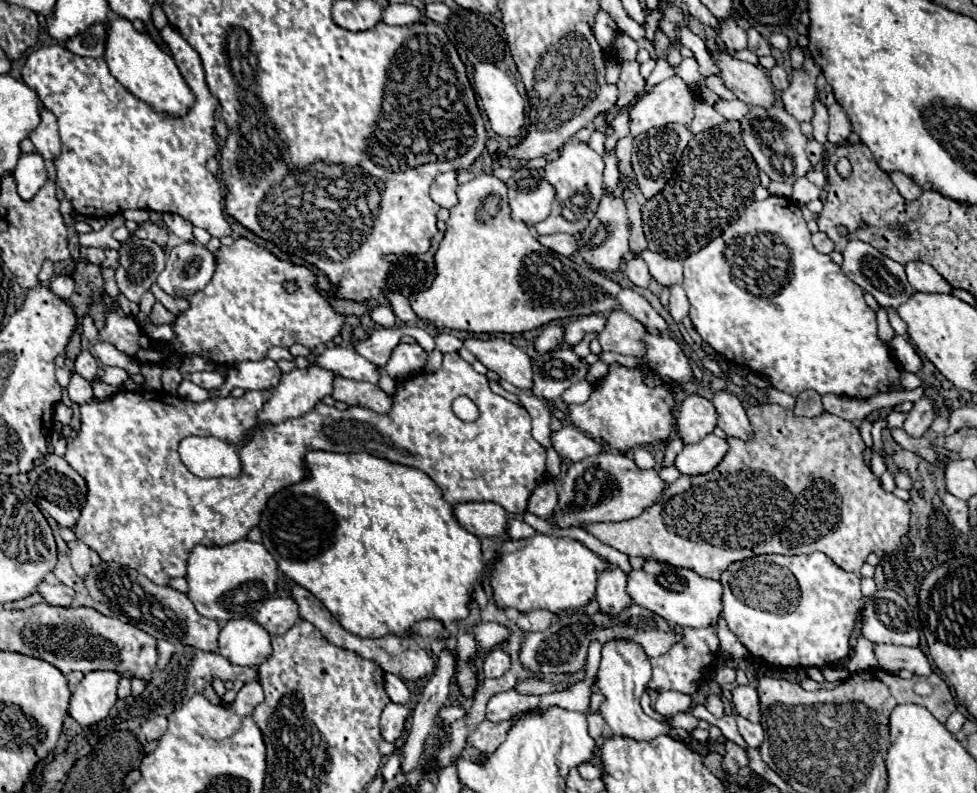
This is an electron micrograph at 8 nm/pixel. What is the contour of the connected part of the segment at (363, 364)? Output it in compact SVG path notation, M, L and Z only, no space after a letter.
M332 347L326 349L318 361L320 367L328 367L330 371L336 371L340 377L356 379L356 381L368 381L368 383L378 383L382 369L370 363L368 359L360 357L354 349L344 349L344 347Z

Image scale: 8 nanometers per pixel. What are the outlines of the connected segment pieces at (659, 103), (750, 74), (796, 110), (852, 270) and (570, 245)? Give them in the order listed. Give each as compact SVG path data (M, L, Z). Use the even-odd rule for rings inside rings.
M670 77L650 89L650 93L632 109L630 133L640 135L652 127L680 123L690 127L698 95L678 77Z
M710 45L714 51L714 61L720 67L720 77L724 85L746 105L772 107L776 103L774 87L770 83L768 73L760 65L736 61L728 51L718 45Z
M806 59L804 69L794 69L790 87L782 93L784 109L798 121L810 121L814 115L812 101L816 97L816 77L820 69L812 59Z
M850 241L844 249L844 263L842 269L848 275L848 279L852 279L856 285L860 285L866 293L870 293L882 307L900 307L902 303L906 303L916 291L912 289L912 285L906 279L904 267L892 259L888 259L886 255L882 255L880 251L876 251L872 245L862 243L862 241Z
M532 229L532 233L536 235L536 239L538 239L542 245L550 247L552 251L556 251L556 253L560 253L560 255L566 255L566 257L570 257L570 255L574 255L574 253L578 251L578 239L576 239L574 235L568 235L568 233L538 235L534 229Z

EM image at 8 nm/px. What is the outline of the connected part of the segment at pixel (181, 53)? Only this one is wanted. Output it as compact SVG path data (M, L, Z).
M166 25L160 35L168 43L182 77L196 95L196 103L184 119L166 119L162 113L156 113L152 107L136 99L110 75L102 57L80 57L62 45L40 47L28 55L22 67L22 79L38 93L44 107L50 109L58 119L62 153L54 161L58 171L56 185L64 189L72 207L86 217L110 217L126 209L148 209L158 213L176 213L192 225L206 229L214 237L232 235L232 227L226 221L226 213L222 211L220 183L206 167L208 159L218 151L214 141L214 109L218 101L214 99L212 107L212 93L204 81L200 55L188 45L188 41L184 41L172 25Z

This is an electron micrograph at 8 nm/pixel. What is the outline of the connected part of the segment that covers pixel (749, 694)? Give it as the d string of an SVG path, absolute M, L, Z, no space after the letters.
M738 685L732 691L732 701L740 715L744 715L746 719L752 719L752 723L760 721L762 717L760 699L758 699L758 691L754 685Z

